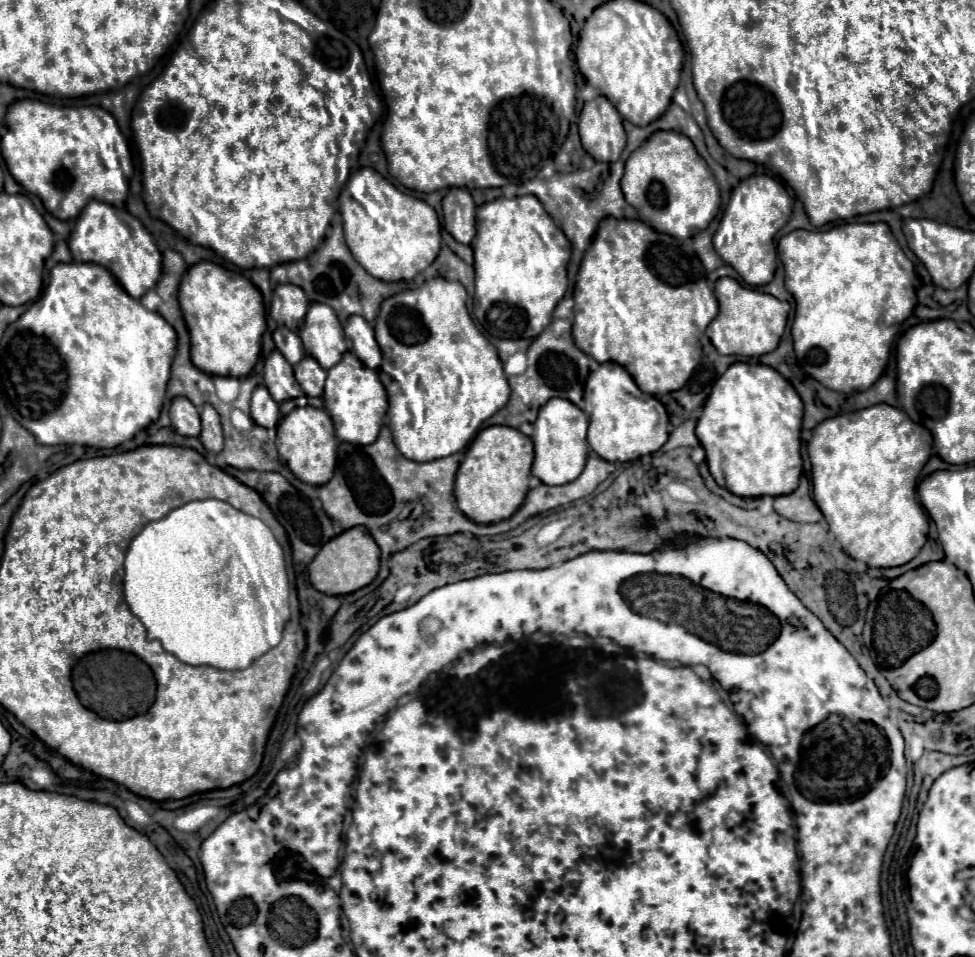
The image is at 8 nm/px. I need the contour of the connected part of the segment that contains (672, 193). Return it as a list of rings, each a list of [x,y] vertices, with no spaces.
[[[656,131],[652,137],[648,137],[626,161],[626,173],[622,177],[622,191],[626,201],[638,209],[640,219],[648,223],[650,227],[656,227],[660,233],[668,233],[678,239],[688,239],[702,229],[708,227],[708,223],[714,219],[720,207],[720,193],[718,185],[714,181],[712,171],[704,163],[704,159],[696,153],[692,141],[678,133],[678,131]]]

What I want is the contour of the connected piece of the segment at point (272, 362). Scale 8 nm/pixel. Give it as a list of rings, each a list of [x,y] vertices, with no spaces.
[[[272,351],[264,363],[264,385],[276,403],[302,395],[302,389],[294,379],[292,365],[282,357],[280,351]]]

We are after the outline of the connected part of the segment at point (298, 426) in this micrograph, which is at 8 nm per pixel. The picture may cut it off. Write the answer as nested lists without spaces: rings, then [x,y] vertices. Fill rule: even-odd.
[[[296,407],[278,423],[276,447],[280,457],[286,461],[290,471],[308,485],[324,485],[332,477],[336,467],[336,431],[330,415],[316,407]]]

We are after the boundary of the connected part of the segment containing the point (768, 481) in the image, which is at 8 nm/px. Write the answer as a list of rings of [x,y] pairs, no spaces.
[[[734,363],[714,383],[710,397],[704,403],[702,417],[696,425],[696,437],[706,449],[706,463],[714,481],[738,497],[778,497],[788,495],[798,487],[802,473],[800,457],[800,427],[804,405],[794,387],[774,369],[762,363]]]

